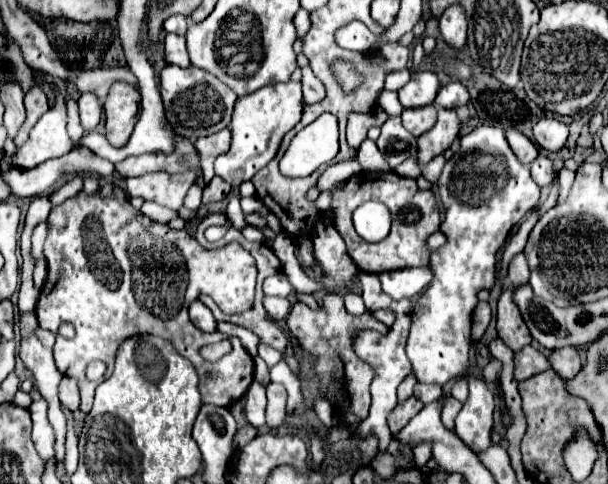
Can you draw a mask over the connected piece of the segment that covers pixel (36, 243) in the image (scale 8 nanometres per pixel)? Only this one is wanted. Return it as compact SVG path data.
M46 221L36 226L33 231L31 242L31 254L36 259L42 259L43 256L43 245L47 237L47 223Z

